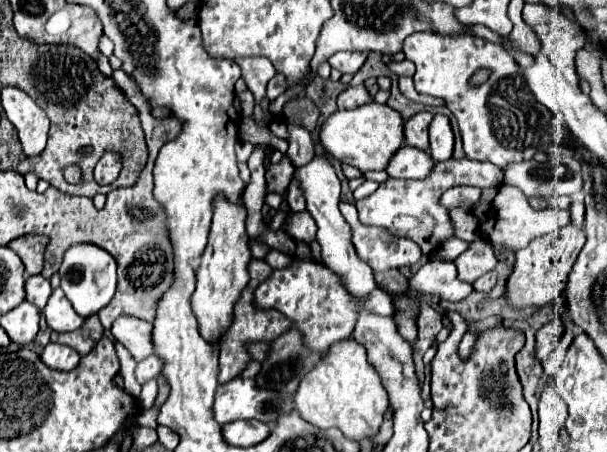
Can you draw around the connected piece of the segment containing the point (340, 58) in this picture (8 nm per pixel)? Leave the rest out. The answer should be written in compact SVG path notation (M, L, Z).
M339 52L329 58L329 64L343 74L355 74L365 64L367 52Z

